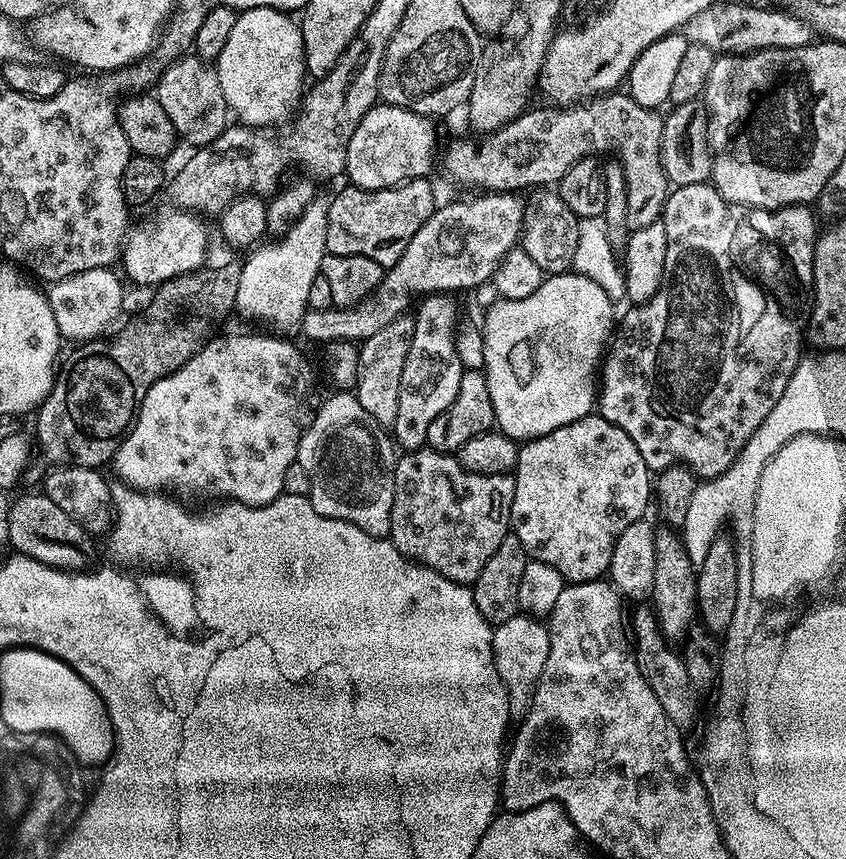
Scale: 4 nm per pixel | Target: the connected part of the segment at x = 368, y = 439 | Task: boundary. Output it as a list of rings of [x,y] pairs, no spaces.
[[[340,390],[335,394],[337,396],[330,397],[321,408],[315,409],[298,446],[297,461],[300,461],[310,478],[307,499],[311,500],[320,516],[345,520],[371,536],[387,537],[392,530],[394,470],[398,459],[393,437],[386,431],[385,425],[362,410],[362,402],[358,402],[351,391]]]

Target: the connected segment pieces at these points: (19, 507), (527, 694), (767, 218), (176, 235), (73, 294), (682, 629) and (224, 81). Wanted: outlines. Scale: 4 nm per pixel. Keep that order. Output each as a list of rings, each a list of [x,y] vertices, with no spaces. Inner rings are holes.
[[[45,494],[20,496],[17,500],[15,497],[11,501],[8,509],[8,543],[19,555],[29,556],[31,560],[59,568],[62,572],[83,572],[93,567],[92,559],[98,556],[91,542],[82,526]]]
[[[518,614],[492,629],[492,661],[504,689],[508,691],[508,715],[522,718],[528,712],[536,683],[540,681],[546,658],[550,654],[548,629],[539,619],[527,614]]]
[[[711,183],[691,184],[690,186],[682,186],[681,188],[673,187],[668,194],[668,201],[664,204],[662,219],[666,226],[666,270],[664,271],[664,280],[660,284],[659,290],[654,294],[654,298],[650,298],[644,304],[638,304],[629,307],[629,312],[624,317],[619,317],[618,327],[615,329],[614,335],[611,337],[610,343],[602,357],[602,367],[598,372],[598,414],[602,418],[606,418],[606,422],[614,422],[614,426],[618,426],[622,430],[626,430],[626,434],[630,434],[630,442],[634,442],[634,446],[638,446],[638,454],[642,454],[642,458],[646,462],[646,466],[653,473],[659,474],[664,468],[670,467],[671,464],[681,462],[687,468],[691,468],[697,477],[711,478],[722,474],[734,462],[734,458],[738,458],[738,454],[742,450],[742,446],[746,446],[746,442],[750,438],[750,434],[754,434],[754,430],[758,430],[758,426],[762,426],[766,414],[770,414],[770,410],[774,410],[774,402],[778,402],[778,398],[782,398],[782,390],[786,390],[786,382],[790,382],[790,378],[794,374],[794,370],[798,366],[802,349],[800,343],[805,343],[806,329],[808,327],[808,314],[812,303],[812,259],[814,258],[814,250],[816,249],[816,237],[818,235],[818,227],[816,228],[816,220],[812,217],[813,209],[808,206],[789,206],[787,208],[747,208],[745,204],[730,204],[722,198],[722,194],[718,194],[718,190],[713,188]]]
[[[172,210],[153,228],[144,228],[141,232],[133,231],[129,235],[122,253],[123,275],[136,284],[159,286],[166,280],[175,280],[177,276],[188,276],[205,267],[204,261],[204,226],[197,215]]]
[[[95,268],[71,275],[70,278],[57,280],[47,291],[54,320],[58,323],[61,337],[75,343],[87,343],[99,339],[116,320],[122,310],[124,290],[121,277],[112,268]],[[120,279],[120,280],[119,280]]]
[[[660,526],[654,534],[654,590],[650,600],[656,613],[656,626],[668,642],[683,641],[694,628],[696,611],[696,574],[694,556],[688,553],[675,527]]]
[[[251,8],[237,15],[234,30],[222,46],[222,54],[214,62],[222,94],[226,94],[229,113],[236,116],[241,125],[257,130],[268,130],[271,124],[280,124],[283,120],[291,121],[302,103],[305,91],[306,69],[304,67],[304,43],[300,25],[289,13],[273,8]]]

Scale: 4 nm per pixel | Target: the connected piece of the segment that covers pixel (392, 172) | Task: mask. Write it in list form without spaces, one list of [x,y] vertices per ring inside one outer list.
[[[377,102],[358,122],[358,130],[354,130],[354,138],[350,138],[350,146],[346,154],[346,176],[355,187],[365,188],[373,192],[379,188],[395,188],[405,180],[418,180],[429,175],[432,168],[432,155],[436,152],[436,128],[433,117],[419,116],[405,108],[393,104]]]

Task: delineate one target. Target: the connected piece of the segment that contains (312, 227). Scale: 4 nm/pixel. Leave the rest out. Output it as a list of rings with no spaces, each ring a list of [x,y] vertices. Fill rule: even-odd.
[[[317,198],[310,206],[306,206],[302,218],[284,237],[275,242],[268,242],[272,244],[265,243],[257,247],[251,253],[253,256],[240,264],[238,298],[235,306],[237,313],[241,312],[248,320],[269,324],[272,328],[301,327],[304,314],[309,311],[310,285],[320,274],[322,258],[328,252],[326,246],[328,204],[322,200]]]

